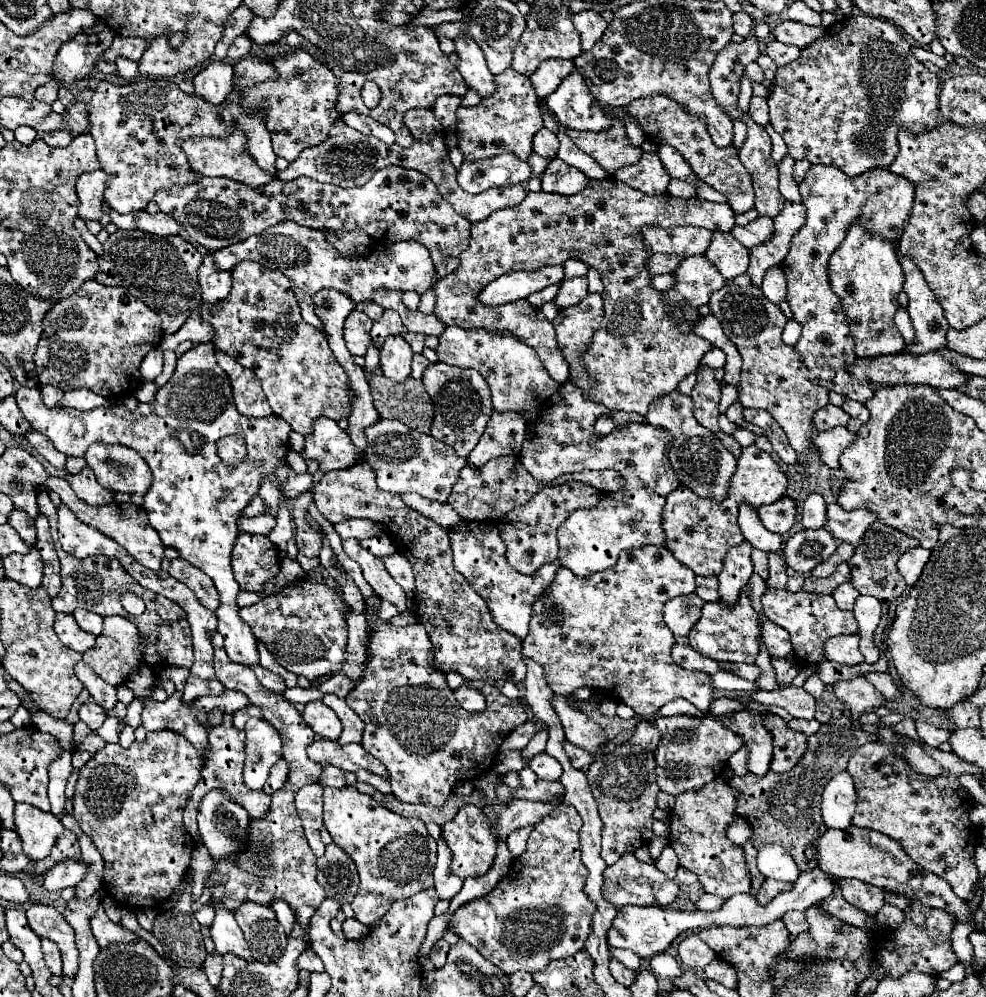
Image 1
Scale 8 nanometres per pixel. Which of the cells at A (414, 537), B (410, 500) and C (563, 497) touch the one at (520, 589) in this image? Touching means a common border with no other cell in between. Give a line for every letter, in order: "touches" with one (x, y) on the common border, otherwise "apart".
A: touches (476, 591)
B: touches (453, 524)
C: touches (508, 561)

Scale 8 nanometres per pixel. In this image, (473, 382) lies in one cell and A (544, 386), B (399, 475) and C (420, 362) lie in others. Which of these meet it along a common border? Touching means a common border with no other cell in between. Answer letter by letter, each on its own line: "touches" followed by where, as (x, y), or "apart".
A: touches (480, 376)
B: touches (449, 445)
C: touches (424, 371)

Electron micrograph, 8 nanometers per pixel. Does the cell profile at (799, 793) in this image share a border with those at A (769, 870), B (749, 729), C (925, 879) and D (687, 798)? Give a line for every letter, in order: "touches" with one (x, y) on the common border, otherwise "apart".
A: touches (783, 847)
B: touches (758, 774)
C: touches (814, 849)
D: touches (736, 797)

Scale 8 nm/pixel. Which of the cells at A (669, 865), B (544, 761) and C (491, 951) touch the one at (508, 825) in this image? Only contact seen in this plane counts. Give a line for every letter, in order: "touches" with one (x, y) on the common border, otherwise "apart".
A: apart
B: apart
C: touches (548, 813)

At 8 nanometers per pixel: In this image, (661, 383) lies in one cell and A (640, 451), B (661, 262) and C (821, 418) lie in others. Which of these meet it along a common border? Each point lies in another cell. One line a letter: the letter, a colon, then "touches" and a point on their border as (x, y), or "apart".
A: touches (598, 402)
B: touches (645, 267)
C: apart

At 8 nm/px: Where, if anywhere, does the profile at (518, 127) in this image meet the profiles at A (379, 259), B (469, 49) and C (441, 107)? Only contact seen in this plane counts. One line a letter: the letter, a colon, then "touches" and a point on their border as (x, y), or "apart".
A: apart
B: touches (493, 90)
C: touches (455, 117)

